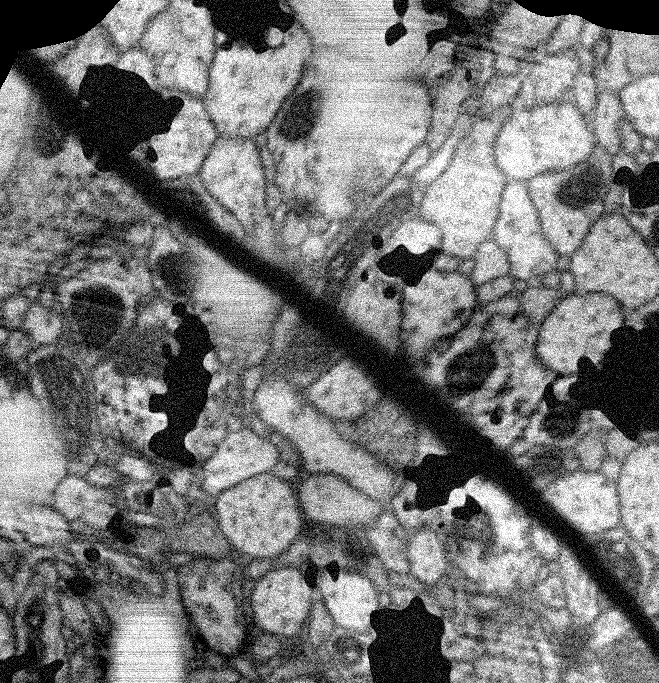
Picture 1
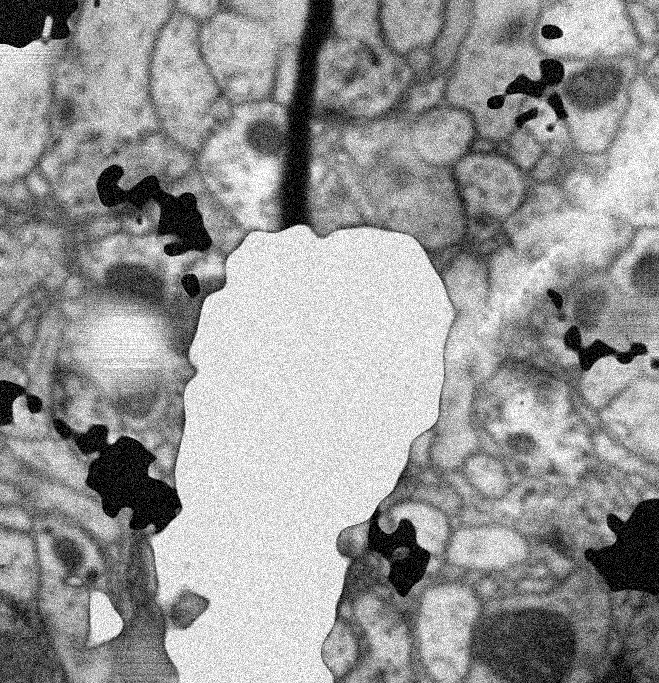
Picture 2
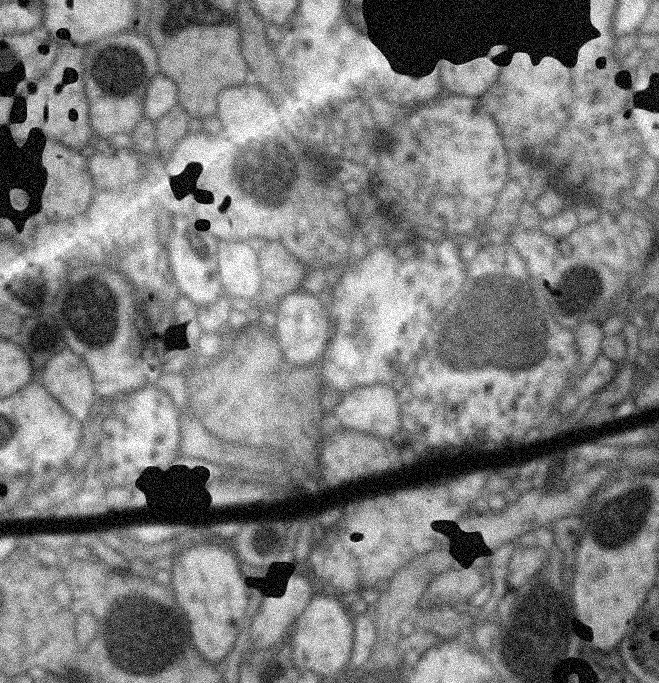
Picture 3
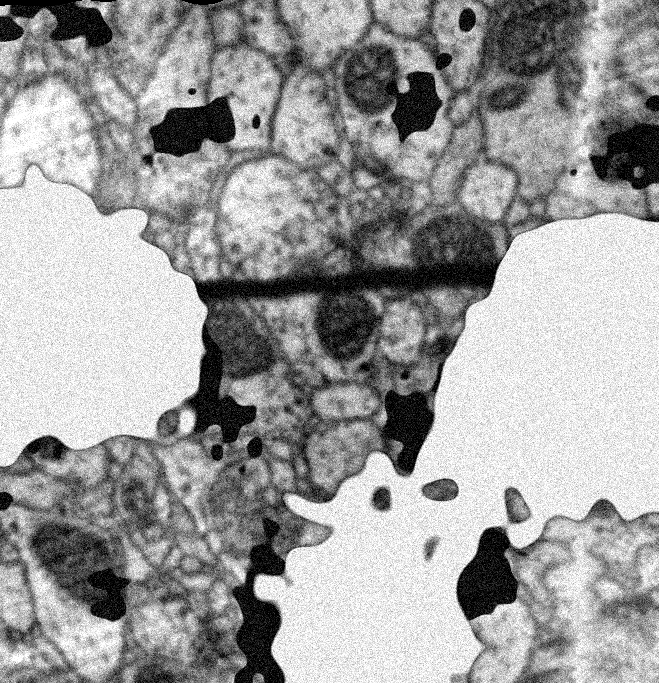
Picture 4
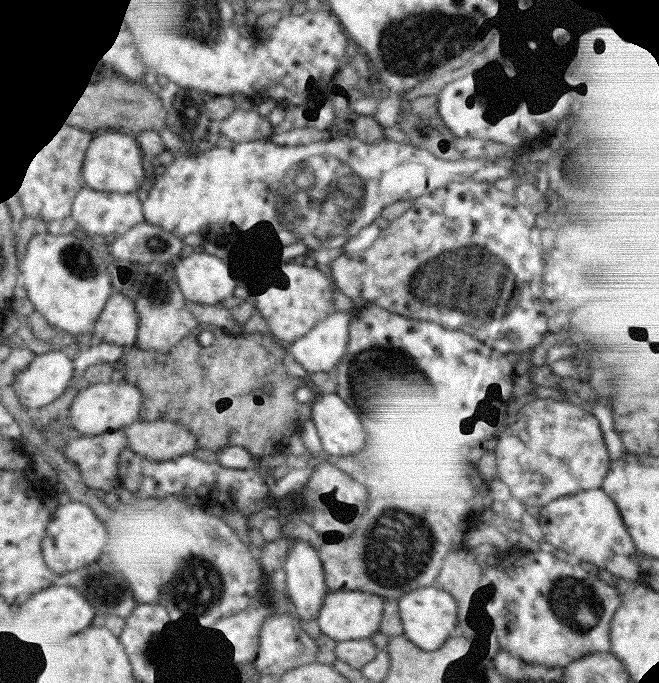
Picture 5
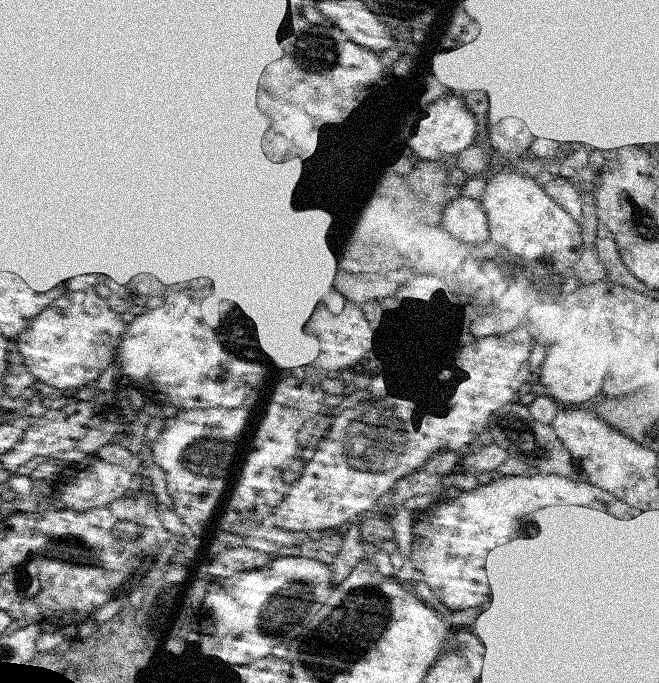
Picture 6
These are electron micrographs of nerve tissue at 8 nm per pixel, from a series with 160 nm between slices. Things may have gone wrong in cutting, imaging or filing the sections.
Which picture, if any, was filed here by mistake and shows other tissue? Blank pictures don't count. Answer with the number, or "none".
none

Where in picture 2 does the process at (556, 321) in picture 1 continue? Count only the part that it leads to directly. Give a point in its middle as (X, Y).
(646, 189)

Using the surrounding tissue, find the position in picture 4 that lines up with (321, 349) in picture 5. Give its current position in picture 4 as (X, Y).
(363, 391)

